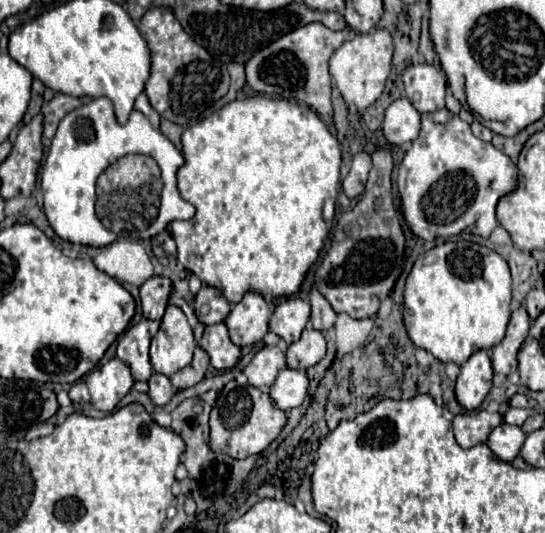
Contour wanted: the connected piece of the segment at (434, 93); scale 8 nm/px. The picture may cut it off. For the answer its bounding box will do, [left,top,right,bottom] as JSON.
[403,64,445,112]

